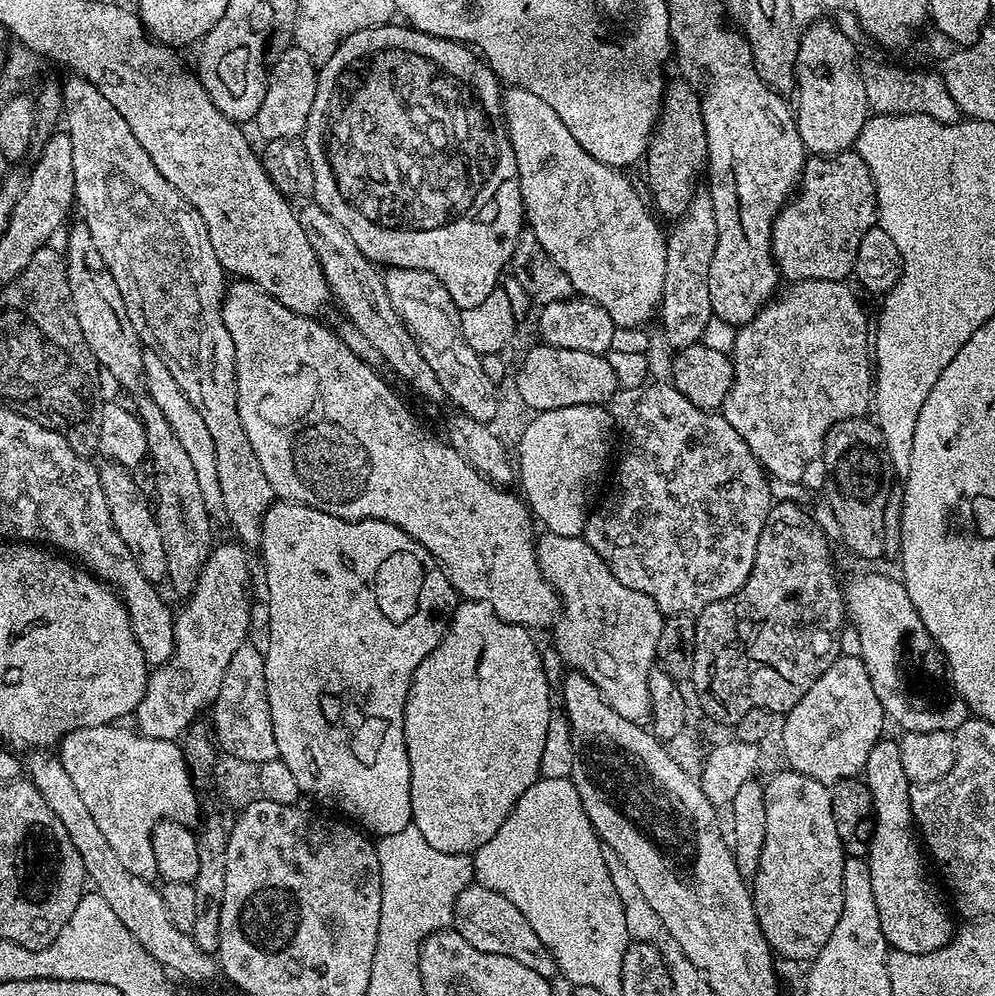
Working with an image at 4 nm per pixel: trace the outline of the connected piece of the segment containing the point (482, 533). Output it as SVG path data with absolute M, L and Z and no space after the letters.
M233 279L227 285L222 306L222 318L226 330L230 330L230 338L234 338L236 351L236 389L238 390L238 418L242 418L242 430L246 430L246 438L250 438L250 446L254 446L254 454L258 454L258 463L262 465L262 474L266 474L266 482L270 482L273 493L279 499L293 500L296 504L305 504L314 510L322 510L326 514L334 514L334 518L343 520L381 520L398 526L416 544L423 546L430 555L440 563L440 568L448 575L452 588L465 600L481 600L490 606L502 618L511 624L520 624L529 630L536 628L551 629L555 625L562 609L560 598L555 588L544 579L536 561L536 536L532 532L534 517L525 501L515 491L497 488L466 458L462 458L452 449L451 444L443 439L435 440L420 429L411 410L404 405L404 400L396 396L396 392L383 379L381 373L364 365L354 352L336 336L331 327L319 324L319 319L311 316L300 316L294 310L282 306L282 302L266 294L257 284L249 280Z

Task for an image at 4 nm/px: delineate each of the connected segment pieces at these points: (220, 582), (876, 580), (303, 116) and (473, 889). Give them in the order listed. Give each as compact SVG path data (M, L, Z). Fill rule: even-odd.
M239 542L232 544L217 543L208 555L203 571L190 595L183 601L184 609L174 616L174 650L165 664L152 668L148 673L146 694L142 694L142 702L138 702L134 713L135 727L140 735L155 740L179 741L188 728L201 719L200 716L209 711L216 703L222 690L222 678L226 678L226 666L230 666L230 658L249 639L248 623L252 620L252 612L248 609L248 556L249 549Z
M868 576L846 588L844 602L847 619L856 627L856 636L860 639L858 655L870 674L874 694L878 694L878 702L882 702L885 717L891 723L893 720L904 732L955 733L956 728L970 718L968 704L945 681L944 685L938 677L931 676L912 653L916 640L928 640L928 631L924 629L922 618L918 618L918 610L914 610L914 602L910 602L910 594L906 594L903 583L899 579L891 580L888 576Z
M289 46L287 50L282 53L279 53L275 57L277 60L271 61L270 67L268 68L268 81L266 82L266 98L262 98L262 106L258 106L258 114L256 115L254 121L254 127L260 131L261 141L267 142L273 140L274 138L300 138L303 137L304 131L306 130L306 122L310 118L310 106L314 106L314 94L318 90L318 65L316 61L310 58L310 54L306 54L306 50L295 46Z
M473 882L458 894L452 907L451 927L477 950L514 958L514 962L522 962L522 966L530 966L530 970L549 978L557 975L558 965L552 951L544 945L542 938L538 938L538 934L534 934L534 926L526 922L526 914L522 914L514 902L486 886Z

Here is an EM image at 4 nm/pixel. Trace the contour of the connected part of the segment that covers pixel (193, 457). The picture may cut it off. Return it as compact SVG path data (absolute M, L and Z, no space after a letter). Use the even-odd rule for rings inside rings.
M148 350L144 354L144 388L146 394L162 410L166 422L170 422L170 430L174 430L174 438L182 442L186 455L194 466L194 474L198 477L198 487L202 490L202 502L206 502L206 510L213 521L225 519L224 503L222 502L222 486L218 482L218 454L214 454L214 438L210 438L210 430L206 430L206 422L202 422L202 414L194 410L190 398L182 394L182 386L174 382L174 374L166 370L166 362L158 353Z

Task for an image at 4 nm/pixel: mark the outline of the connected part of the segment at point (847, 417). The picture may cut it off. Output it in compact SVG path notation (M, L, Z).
M802 280L787 285L784 293L779 293L780 300L773 299L761 308L750 322L739 325L735 329L736 341L730 353L732 358L732 385L722 405L722 415L734 430L750 446L754 458L764 467L765 473L773 481L781 480L784 484L799 485L806 474L806 466L821 455L824 440L835 429L836 425L852 422L855 416L860 416L864 411L871 409L874 404L874 372L870 367L870 316L864 313L862 305L856 301L854 293L848 289L849 285L842 280Z

